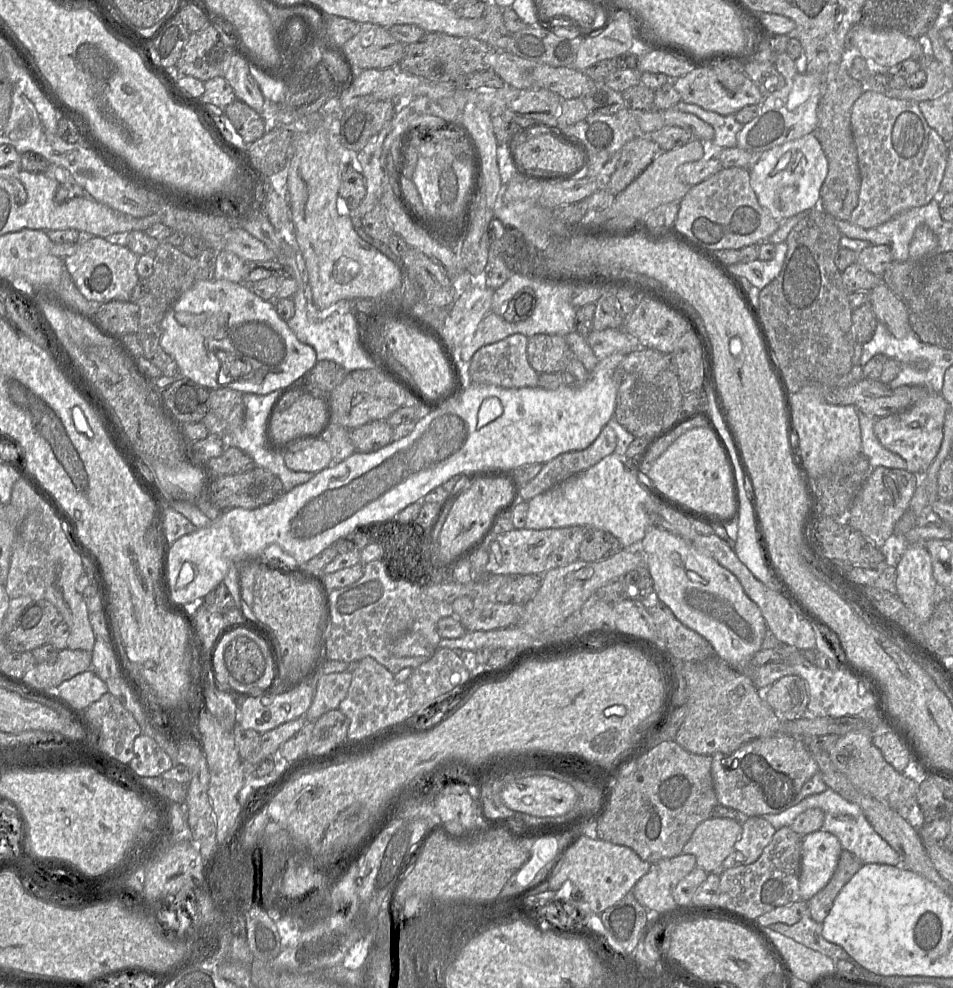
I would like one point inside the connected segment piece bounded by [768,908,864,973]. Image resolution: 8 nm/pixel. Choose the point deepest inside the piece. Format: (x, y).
(806, 931)

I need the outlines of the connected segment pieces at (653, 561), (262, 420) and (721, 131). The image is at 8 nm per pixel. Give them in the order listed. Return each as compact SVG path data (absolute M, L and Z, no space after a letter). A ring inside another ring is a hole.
M655 525L648 527L641 543L645 551L645 566L653 579L656 598L664 603L683 625L706 639L714 648L717 657L728 662L737 672L746 674L750 659L762 649L768 628L759 607L745 594L736 576L713 558Z
M273 391L266 395L257 395L252 393L243 393L242 400L245 406L245 415L241 426L235 429L227 429L222 434L222 441L225 447L233 446L237 447L247 455L249 455L255 463L255 466L270 471L279 477L282 482L285 492L290 491L294 487L308 482L314 473L304 471L293 471L289 469L283 459L283 454L271 452L265 448L263 444L264 428L269 420L271 412L279 399L282 397L284 391L277 393Z
M682 100L677 103L676 109L693 114L713 128L715 158L717 156L717 149L737 147L737 135L743 125L737 122L734 115L720 115Z

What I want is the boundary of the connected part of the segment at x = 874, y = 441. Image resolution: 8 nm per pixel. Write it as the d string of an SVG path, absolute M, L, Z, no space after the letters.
M858 412L861 433L861 453L868 459L872 469L886 467L907 470L907 463L899 455L888 451L874 433L875 418Z

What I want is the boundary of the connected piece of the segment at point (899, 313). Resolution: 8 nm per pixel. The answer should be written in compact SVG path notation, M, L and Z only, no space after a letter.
M883 282L869 291L869 302L878 323L883 324L888 331L898 339L904 338L911 332L908 312L904 303Z

